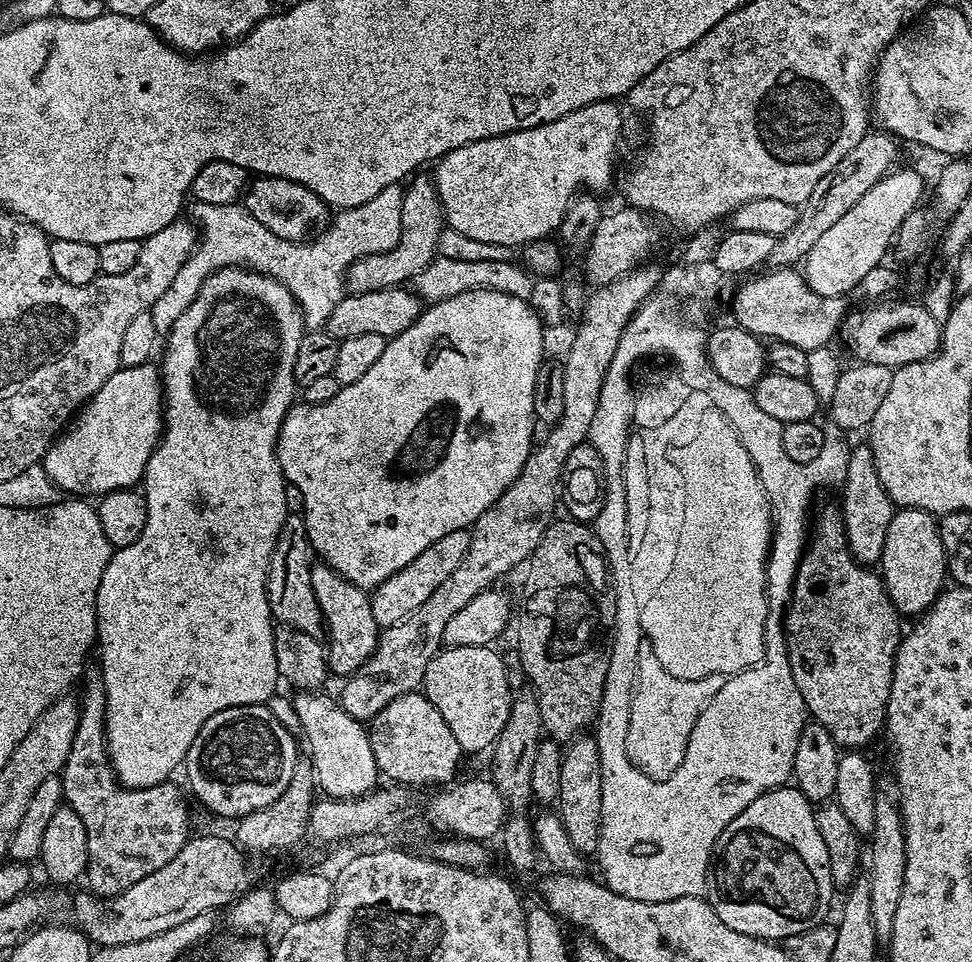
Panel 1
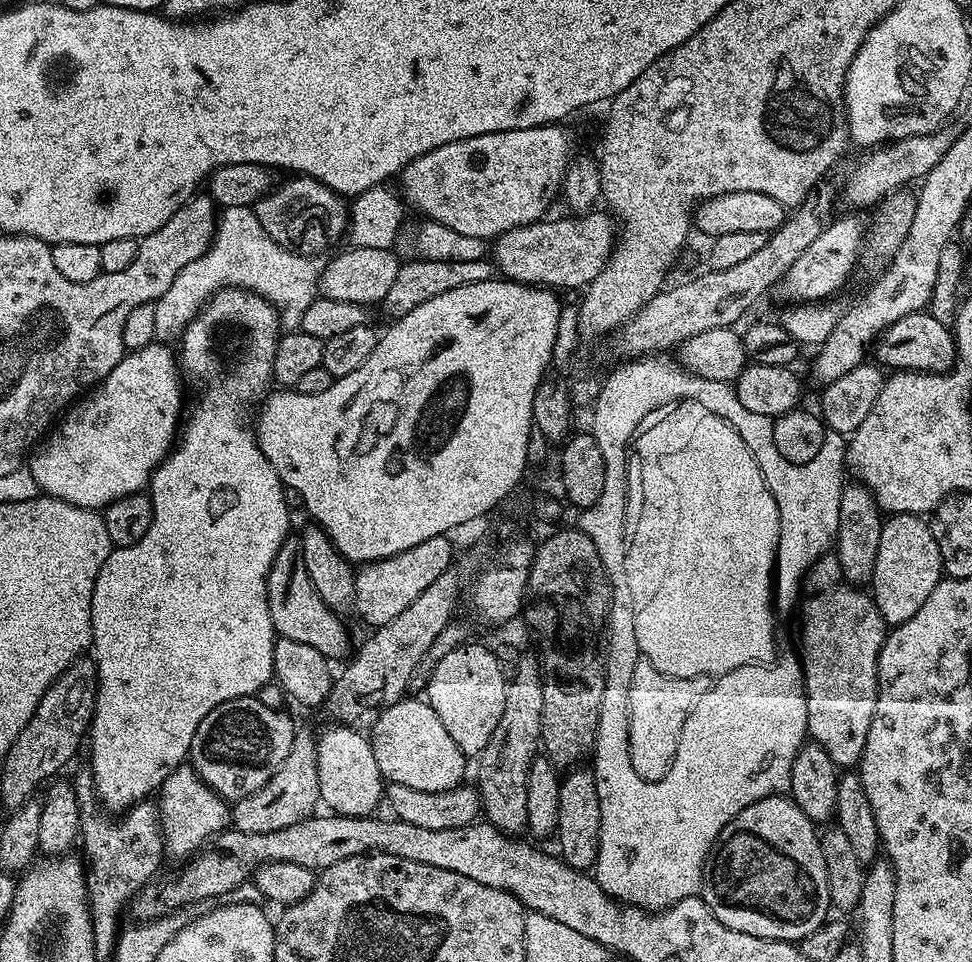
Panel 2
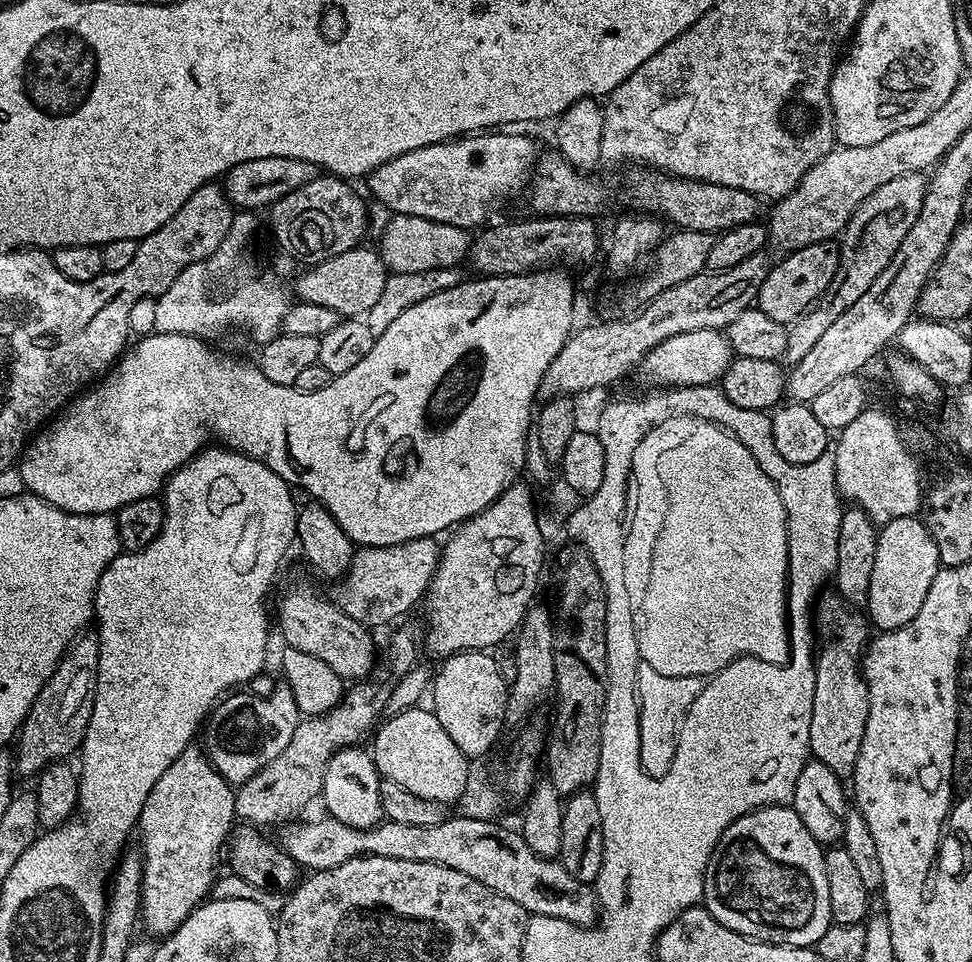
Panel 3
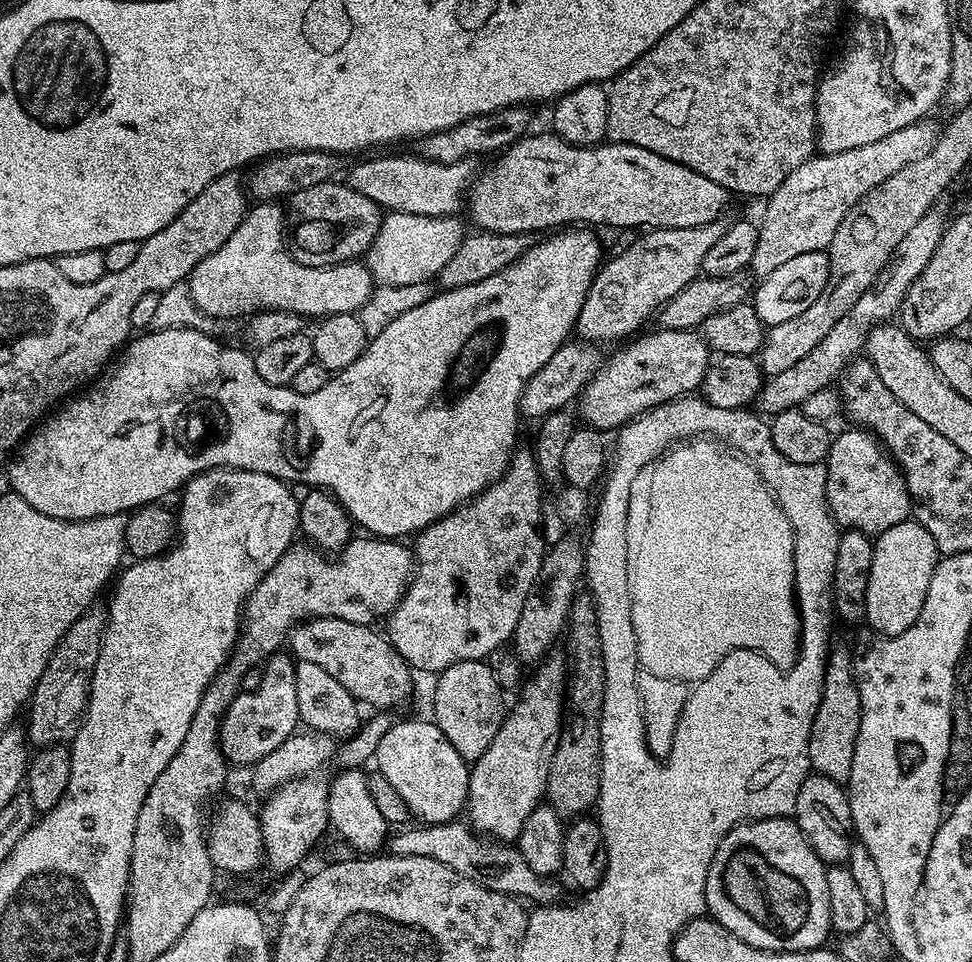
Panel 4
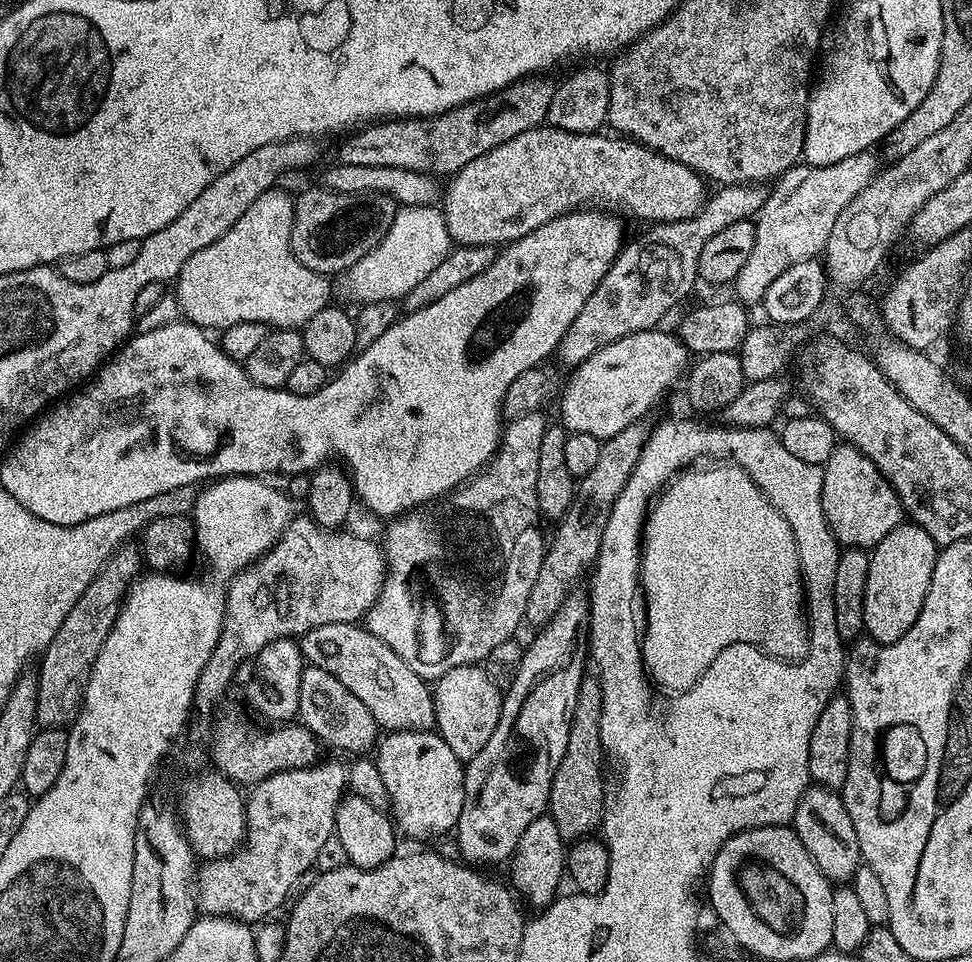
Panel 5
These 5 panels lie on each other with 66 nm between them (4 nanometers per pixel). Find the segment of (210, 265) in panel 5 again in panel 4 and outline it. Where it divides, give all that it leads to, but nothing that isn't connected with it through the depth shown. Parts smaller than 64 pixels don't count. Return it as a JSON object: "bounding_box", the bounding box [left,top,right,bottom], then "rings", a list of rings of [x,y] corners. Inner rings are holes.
{"bounding_box":[186,202,374,318],"rings":[[[276,202],[253,203],[248,211],[245,212],[242,222],[238,226],[238,230],[234,230],[234,234],[230,234],[230,238],[226,238],[226,242],[222,246],[218,246],[218,250],[214,250],[214,254],[202,258],[202,262],[198,262],[198,266],[194,266],[194,270],[192,271],[191,276],[188,277],[186,283],[189,292],[191,292],[192,297],[194,298],[194,302],[200,307],[201,312],[206,316],[215,316],[217,318],[223,318],[223,316],[242,316],[242,318],[244,318],[249,314],[270,308],[286,310],[287,312],[296,312],[298,315],[305,318],[311,318],[311,316],[323,318],[326,316],[333,316],[334,314],[342,314],[343,312],[356,314],[361,306],[371,298],[374,289],[374,281],[367,263],[361,262],[360,260],[349,260],[347,264],[332,264],[328,268],[306,266],[302,262],[295,260],[286,243],[286,212],[285,209]]]}

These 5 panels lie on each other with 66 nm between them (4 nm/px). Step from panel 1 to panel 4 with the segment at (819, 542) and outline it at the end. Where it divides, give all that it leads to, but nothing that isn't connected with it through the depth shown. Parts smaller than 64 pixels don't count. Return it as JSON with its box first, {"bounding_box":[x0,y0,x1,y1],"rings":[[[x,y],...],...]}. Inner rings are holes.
{"bounding_box":[808,649,860,785],"rings":[[[831,649],[828,668],[824,671],[824,689],[814,722],[810,730],[808,757],[812,763],[811,771],[817,776],[825,776],[834,782],[847,785],[850,766],[854,766],[854,742],[858,742],[860,725],[860,692],[854,682],[852,657],[849,649]]]}

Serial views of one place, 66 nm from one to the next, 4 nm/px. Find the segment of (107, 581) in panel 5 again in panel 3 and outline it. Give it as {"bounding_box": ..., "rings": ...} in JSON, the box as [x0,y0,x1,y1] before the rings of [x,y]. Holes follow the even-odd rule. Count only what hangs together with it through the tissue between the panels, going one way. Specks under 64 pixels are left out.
{"bounding_box":[14,635,100,778],"rings":[[[88,635],[77,636],[64,651],[54,674],[50,674],[46,686],[42,686],[38,698],[32,703],[32,709],[28,711],[20,726],[14,740],[14,768],[19,775],[21,772],[29,778],[35,777],[49,764],[63,761],[71,752],[73,755],[80,751],[86,726],[90,722],[90,711],[85,709],[89,707],[92,694],[96,690],[96,671],[100,657],[99,635]]]}

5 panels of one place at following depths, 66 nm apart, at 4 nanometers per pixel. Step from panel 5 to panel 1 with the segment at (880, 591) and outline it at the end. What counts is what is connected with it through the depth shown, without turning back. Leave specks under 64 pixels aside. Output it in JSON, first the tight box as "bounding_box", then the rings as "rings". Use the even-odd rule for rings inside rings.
{"bounding_box":[878,508,946,618],"rings":[[[917,508],[893,511],[890,530],[886,530],[886,546],[882,546],[878,575],[897,613],[904,615],[905,612],[916,618],[928,611],[946,584],[942,538],[933,513]]]}

